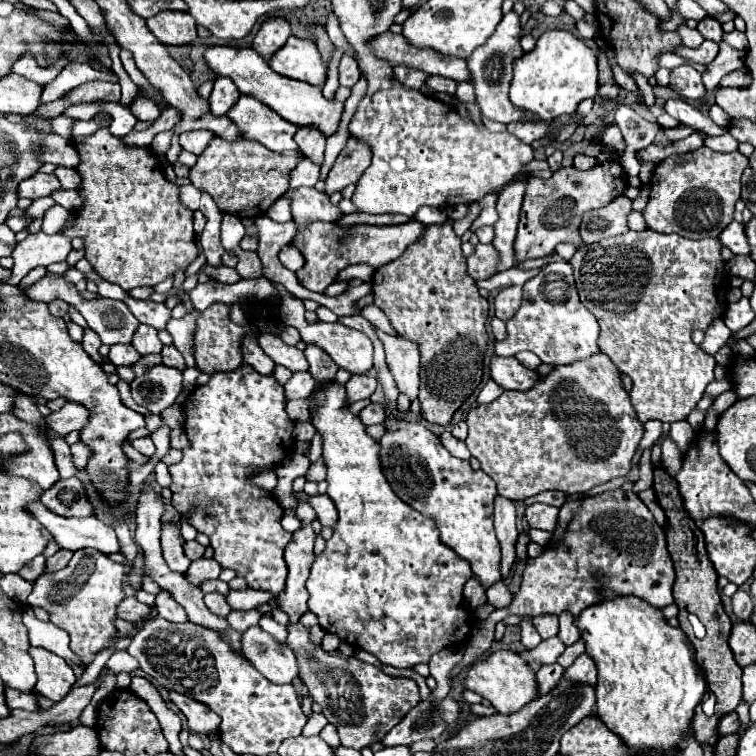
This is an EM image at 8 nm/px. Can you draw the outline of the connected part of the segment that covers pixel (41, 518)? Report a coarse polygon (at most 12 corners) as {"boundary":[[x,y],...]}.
{"boundary":[[38,500],[26,510],[60,548],[118,552],[112,528],[96,518],[62,518]]}

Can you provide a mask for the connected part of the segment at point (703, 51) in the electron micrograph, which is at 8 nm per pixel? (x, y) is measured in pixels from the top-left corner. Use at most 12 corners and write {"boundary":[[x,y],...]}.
{"boundary":[[706,40],[700,48],[678,48],[676,54],[690,62],[710,64],[718,44]]}

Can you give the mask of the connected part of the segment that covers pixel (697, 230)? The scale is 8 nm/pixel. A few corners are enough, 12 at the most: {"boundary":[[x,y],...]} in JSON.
{"boundary":[[706,146],[656,166],[646,226],[690,240],[732,222],[748,158]]}

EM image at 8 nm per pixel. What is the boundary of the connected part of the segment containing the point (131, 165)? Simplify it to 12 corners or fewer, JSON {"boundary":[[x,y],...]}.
{"boundary":[[74,142],[66,236],[126,292],[198,256],[192,210],[148,148]]}

